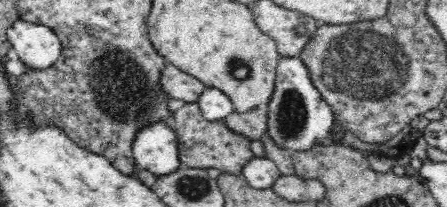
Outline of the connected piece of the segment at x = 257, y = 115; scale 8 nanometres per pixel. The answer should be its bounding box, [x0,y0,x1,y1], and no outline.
[224,106,267,140]

